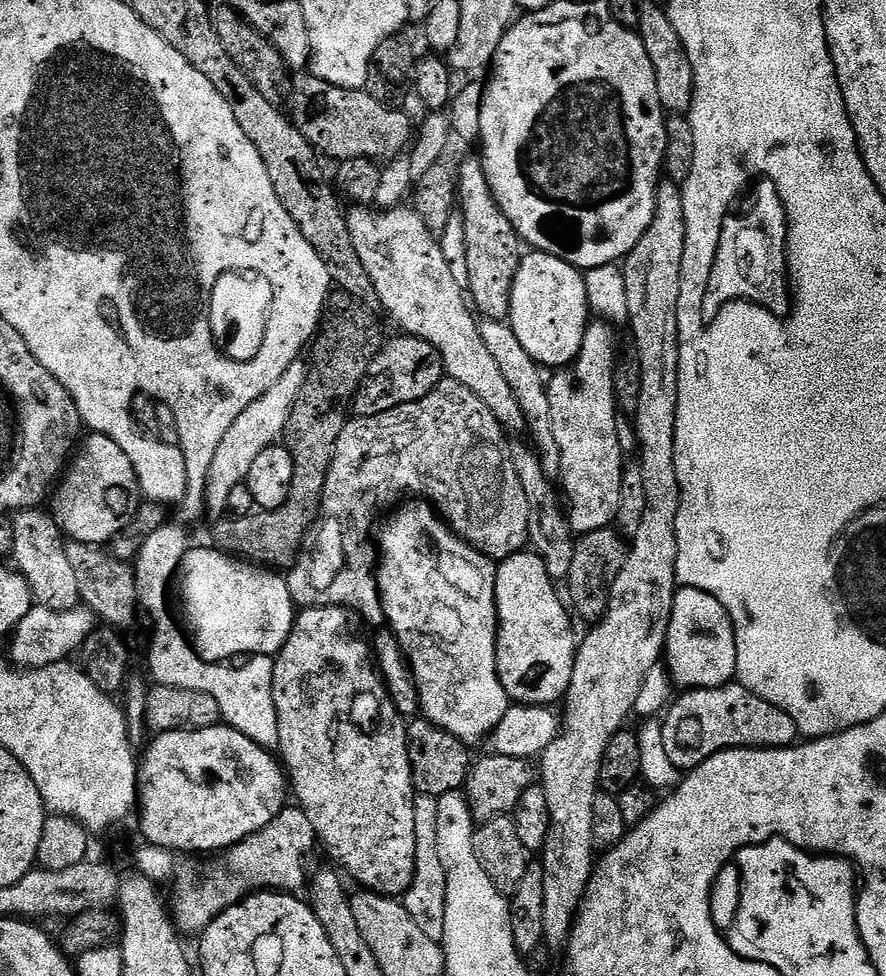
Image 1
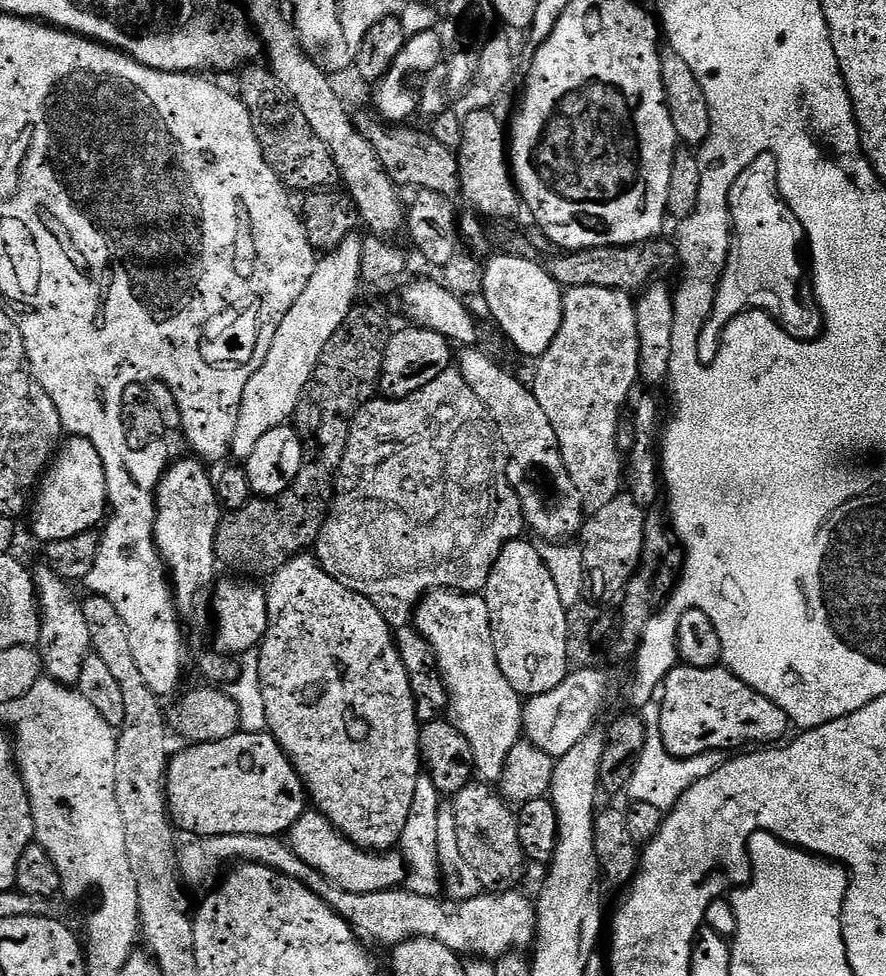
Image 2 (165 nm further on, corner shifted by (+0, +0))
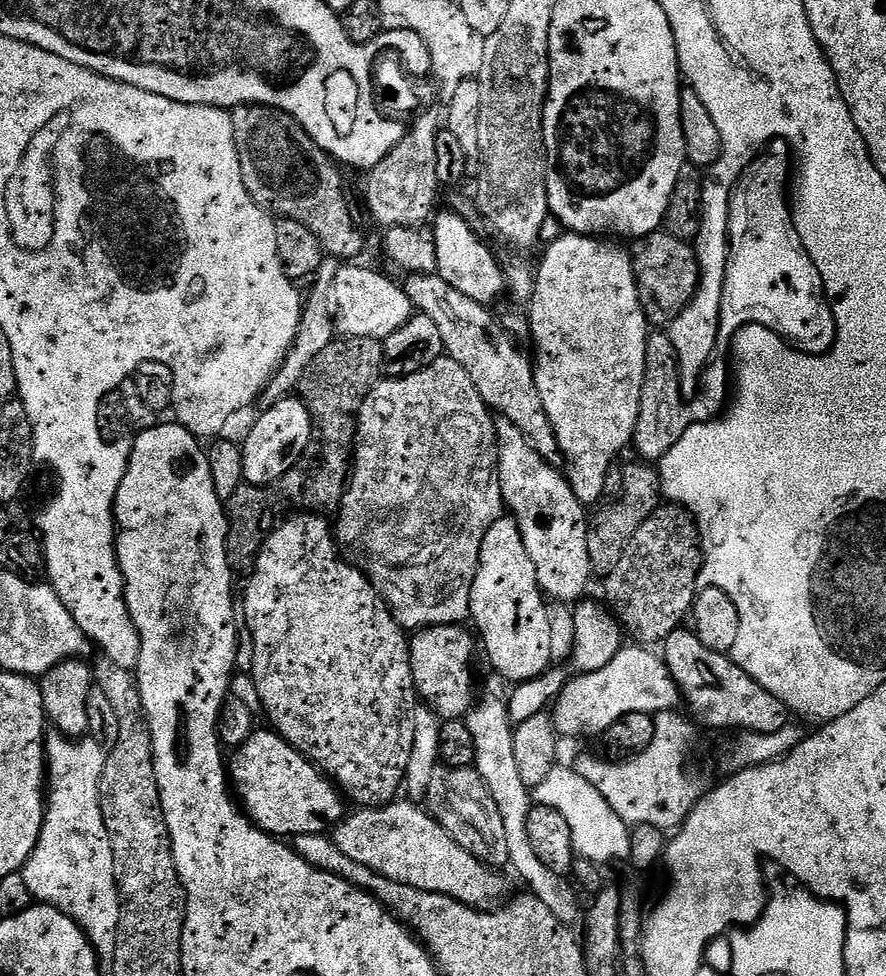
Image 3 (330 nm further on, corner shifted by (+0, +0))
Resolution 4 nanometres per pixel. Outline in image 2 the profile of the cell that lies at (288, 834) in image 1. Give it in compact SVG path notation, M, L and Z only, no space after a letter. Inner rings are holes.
M305 810L302 818L294 822L294 826L286 833L287 843L306 864L334 882L342 890L350 890L354 894L370 894L371 892L390 892L399 889L406 880L404 857L399 851L389 850L383 854L366 852L347 840L339 830L334 828L324 815L315 810Z

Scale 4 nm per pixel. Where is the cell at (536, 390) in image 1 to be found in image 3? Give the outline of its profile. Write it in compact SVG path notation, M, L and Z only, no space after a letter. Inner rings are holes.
M344 266L336 276L336 294L334 290L335 327L344 338L357 340L383 341L394 330L403 327L412 319L414 309L410 298L399 283L395 284L388 276L380 272L371 272L368 268Z

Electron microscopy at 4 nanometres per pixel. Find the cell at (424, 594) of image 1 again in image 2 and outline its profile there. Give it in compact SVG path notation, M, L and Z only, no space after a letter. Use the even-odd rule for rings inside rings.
M437 590L428 593L421 600L414 613L414 627L436 655L440 677L448 692L446 716L470 742L472 767L475 775L484 782L496 782L504 774L504 767L510 758L510 750L522 739L524 730L524 704L522 697L506 682L506 674L498 666L494 650L494 638L490 626L490 610L483 595L467 592L445 592Z

